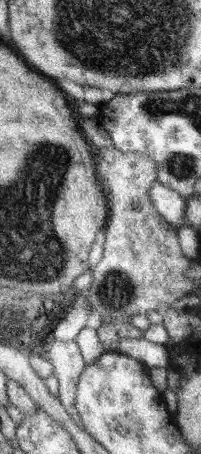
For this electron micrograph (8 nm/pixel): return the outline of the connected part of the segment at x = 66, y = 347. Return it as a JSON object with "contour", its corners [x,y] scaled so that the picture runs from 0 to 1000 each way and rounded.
{"contour":[[[274,751],[254,756],[239,797],[264,806],[264,826],[294,841],[294,883],[373,932],[423,947],[378,892],[383,841],[433,806],[383,753]]]}

